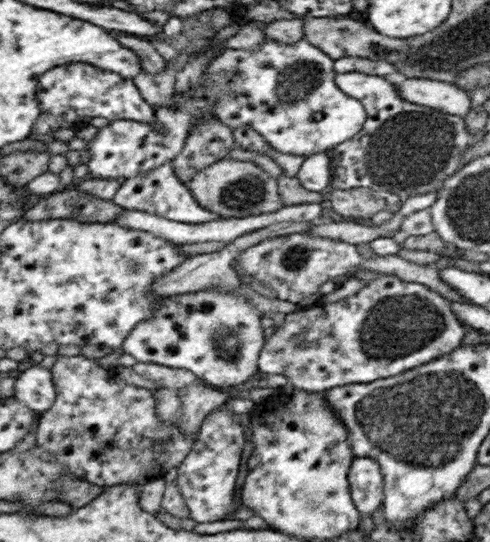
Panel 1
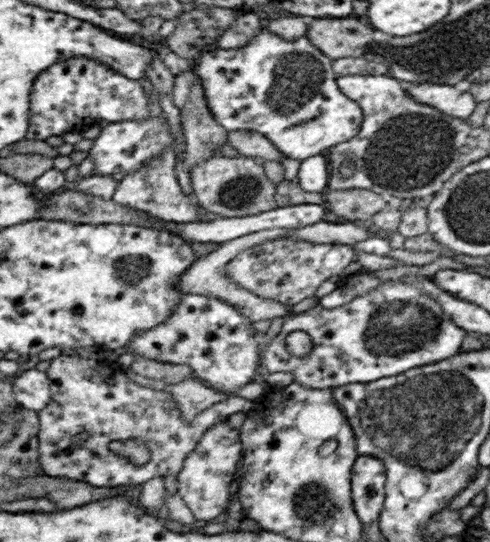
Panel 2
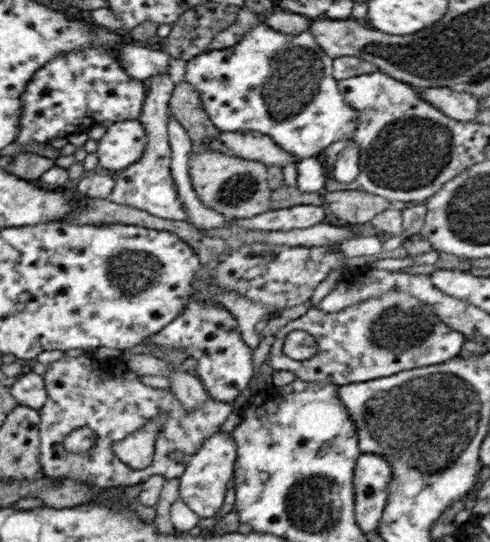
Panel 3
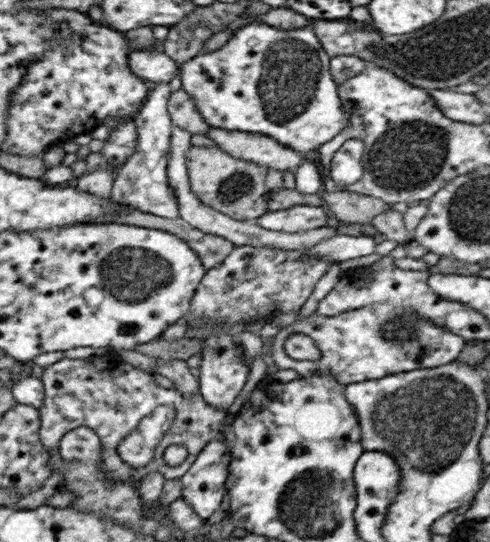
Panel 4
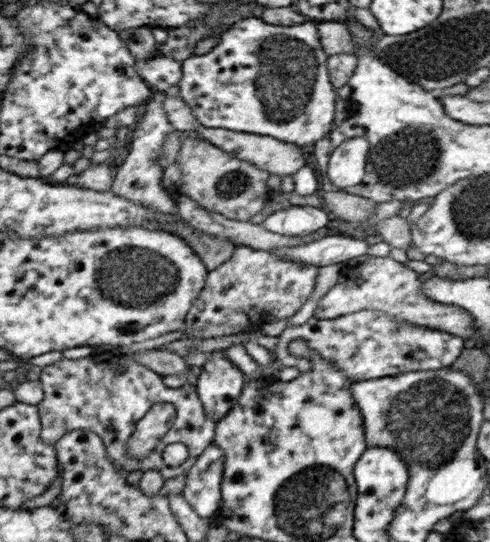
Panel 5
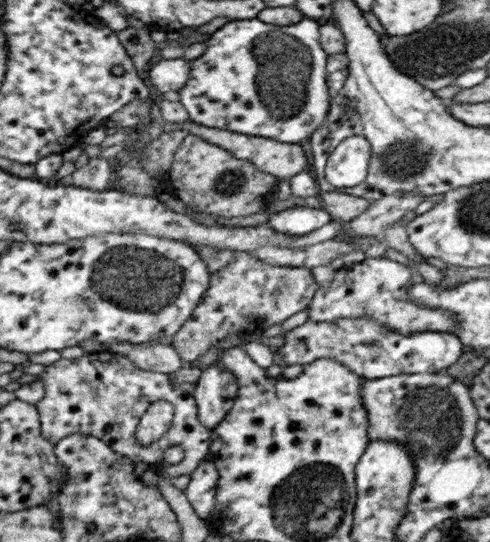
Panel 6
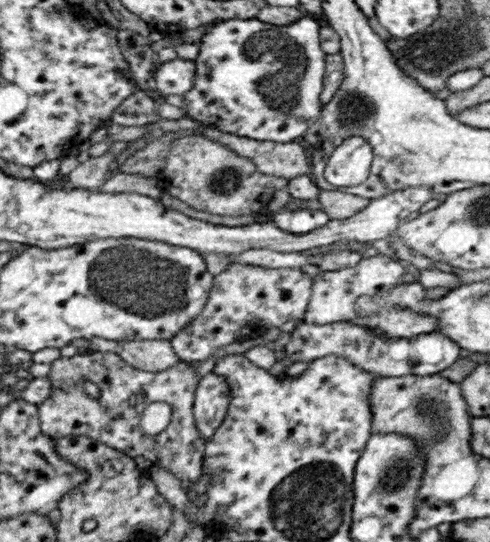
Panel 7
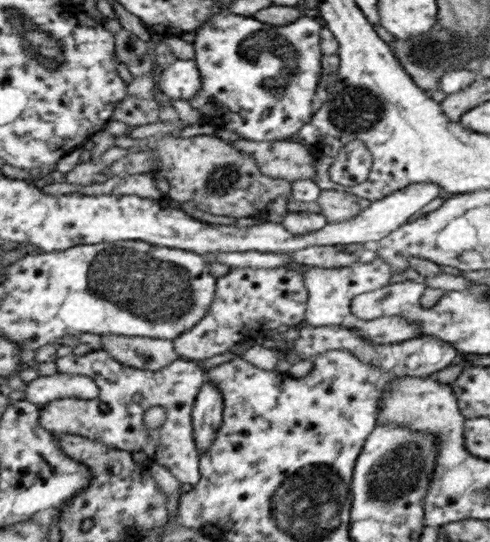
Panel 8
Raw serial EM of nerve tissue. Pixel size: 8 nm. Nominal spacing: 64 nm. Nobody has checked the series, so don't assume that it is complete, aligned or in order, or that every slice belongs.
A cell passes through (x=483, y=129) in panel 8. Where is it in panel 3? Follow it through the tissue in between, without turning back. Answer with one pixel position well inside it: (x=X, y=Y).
(x=462, y=107)

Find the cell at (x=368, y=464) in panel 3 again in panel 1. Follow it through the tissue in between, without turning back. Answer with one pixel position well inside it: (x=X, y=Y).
(x=367, y=481)

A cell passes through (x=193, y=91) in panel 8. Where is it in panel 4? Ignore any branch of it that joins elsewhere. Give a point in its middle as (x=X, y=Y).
(x=156, y=68)

